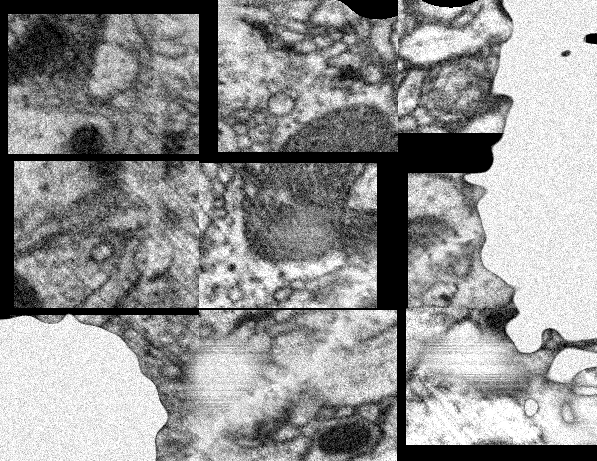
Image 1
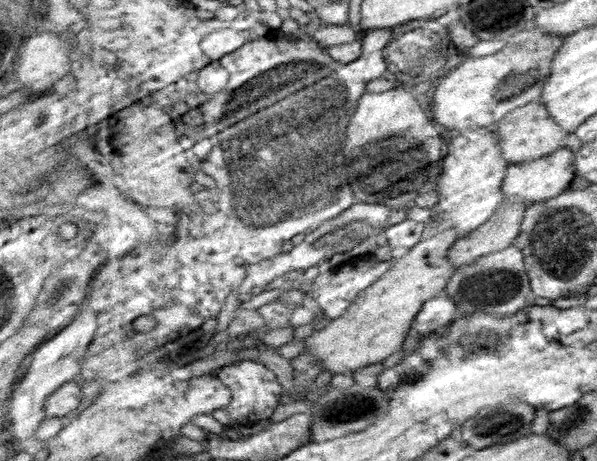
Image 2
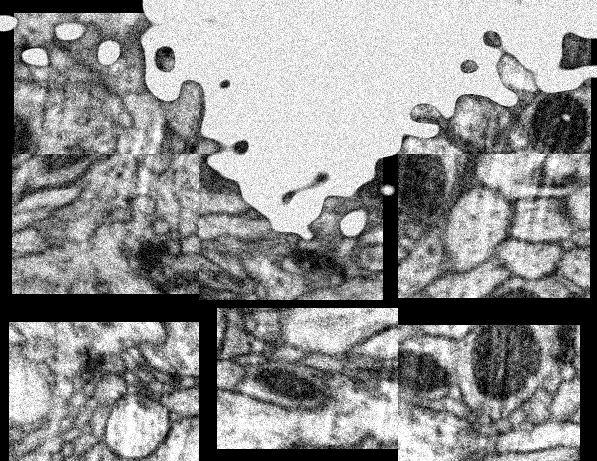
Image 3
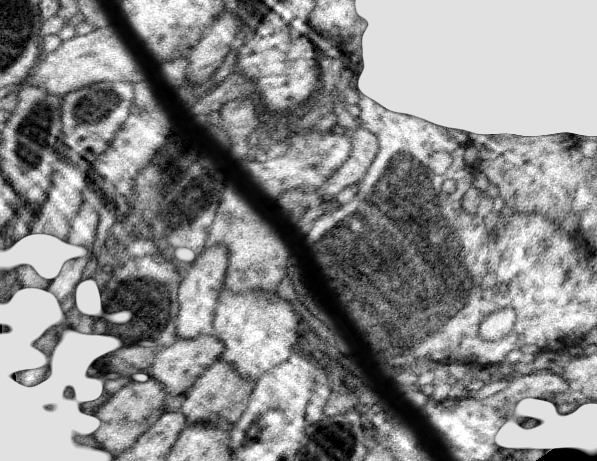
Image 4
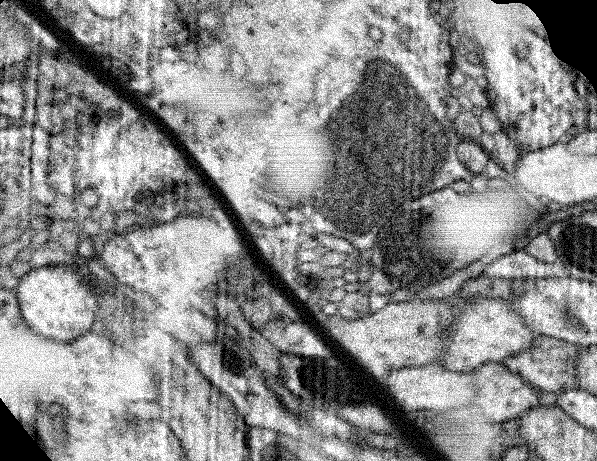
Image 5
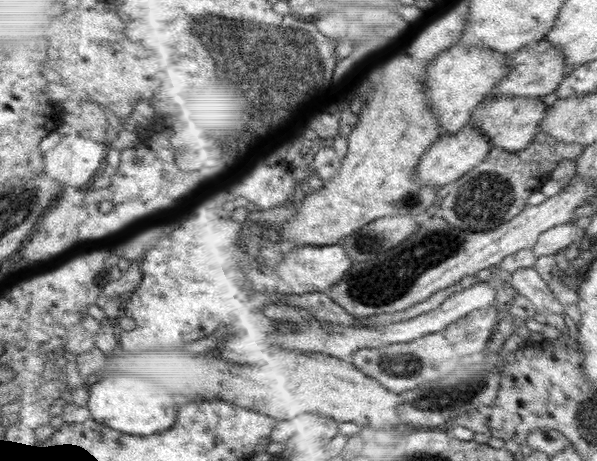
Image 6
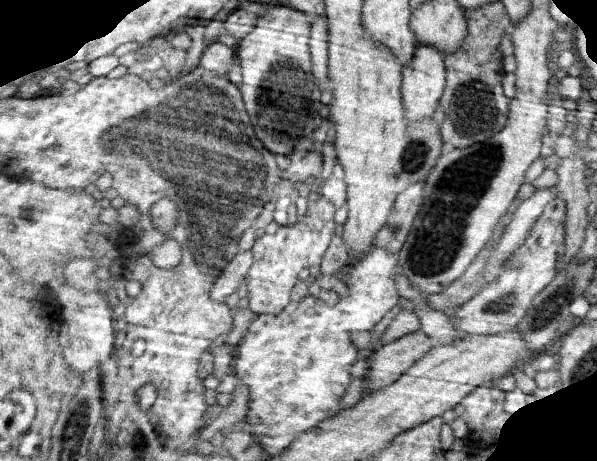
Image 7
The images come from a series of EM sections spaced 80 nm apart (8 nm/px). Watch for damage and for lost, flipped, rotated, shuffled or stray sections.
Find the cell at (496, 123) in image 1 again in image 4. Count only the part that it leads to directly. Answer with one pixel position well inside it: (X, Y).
(266, 438)

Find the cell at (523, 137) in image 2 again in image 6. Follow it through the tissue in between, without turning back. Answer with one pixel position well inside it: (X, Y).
(539, 69)

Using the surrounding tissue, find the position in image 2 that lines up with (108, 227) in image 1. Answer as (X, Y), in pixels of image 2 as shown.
(69, 209)

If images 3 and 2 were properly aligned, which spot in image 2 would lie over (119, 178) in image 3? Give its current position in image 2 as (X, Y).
(123, 290)

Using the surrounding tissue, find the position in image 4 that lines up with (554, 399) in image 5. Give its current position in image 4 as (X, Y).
(167, 418)

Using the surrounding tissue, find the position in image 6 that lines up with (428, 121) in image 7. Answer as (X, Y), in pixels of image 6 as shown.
(442, 182)

